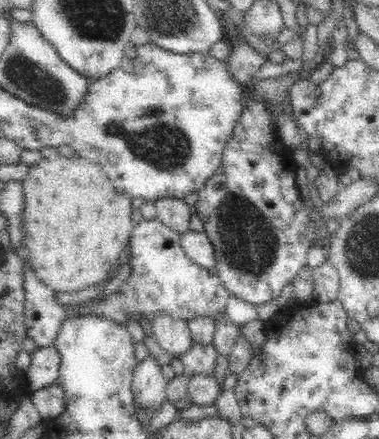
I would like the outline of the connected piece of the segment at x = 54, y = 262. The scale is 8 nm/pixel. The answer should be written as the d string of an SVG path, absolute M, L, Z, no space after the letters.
M59 153L55 159L41 157L29 165L24 180L23 223L25 245L29 248L30 263L36 276L55 291L73 292L84 290L109 278L116 261L121 257L134 222L131 220L131 197L115 189L113 180L99 163L91 163L85 156L64 157Z

